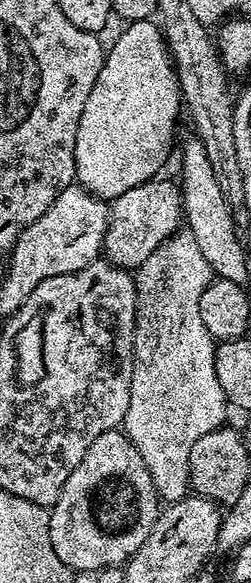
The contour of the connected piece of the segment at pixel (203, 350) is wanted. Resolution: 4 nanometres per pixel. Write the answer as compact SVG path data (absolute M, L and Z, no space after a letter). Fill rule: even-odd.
M180 231L163 241L161 247L157 247L157 251L153 251L153 255L149 255L149 259L145 259L145 263L141 263L139 268L134 270L133 276L135 278L135 290L137 291L135 358L133 359L133 379L129 391L129 407L121 429L135 444L137 451L141 451L141 455L145 459L145 467L149 467L149 475L153 475L153 487L158 491L160 498L164 502L170 503L188 496L191 483L189 451L193 451L193 443L197 443L197 439L201 439L201 435L209 435L209 431L220 428L226 422L223 420L227 417L227 409L229 410L227 396L225 391L221 391L221 383L217 379L217 367L215 366L215 346L217 342L215 338L208 337L205 331L205 323L201 323L201 303L199 302L201 291L205 291L205 287L211 284L213 274L209 263L205 263L205 255L201 255L201 247L197 247L197 239L193 239L193 235L189 231Z

